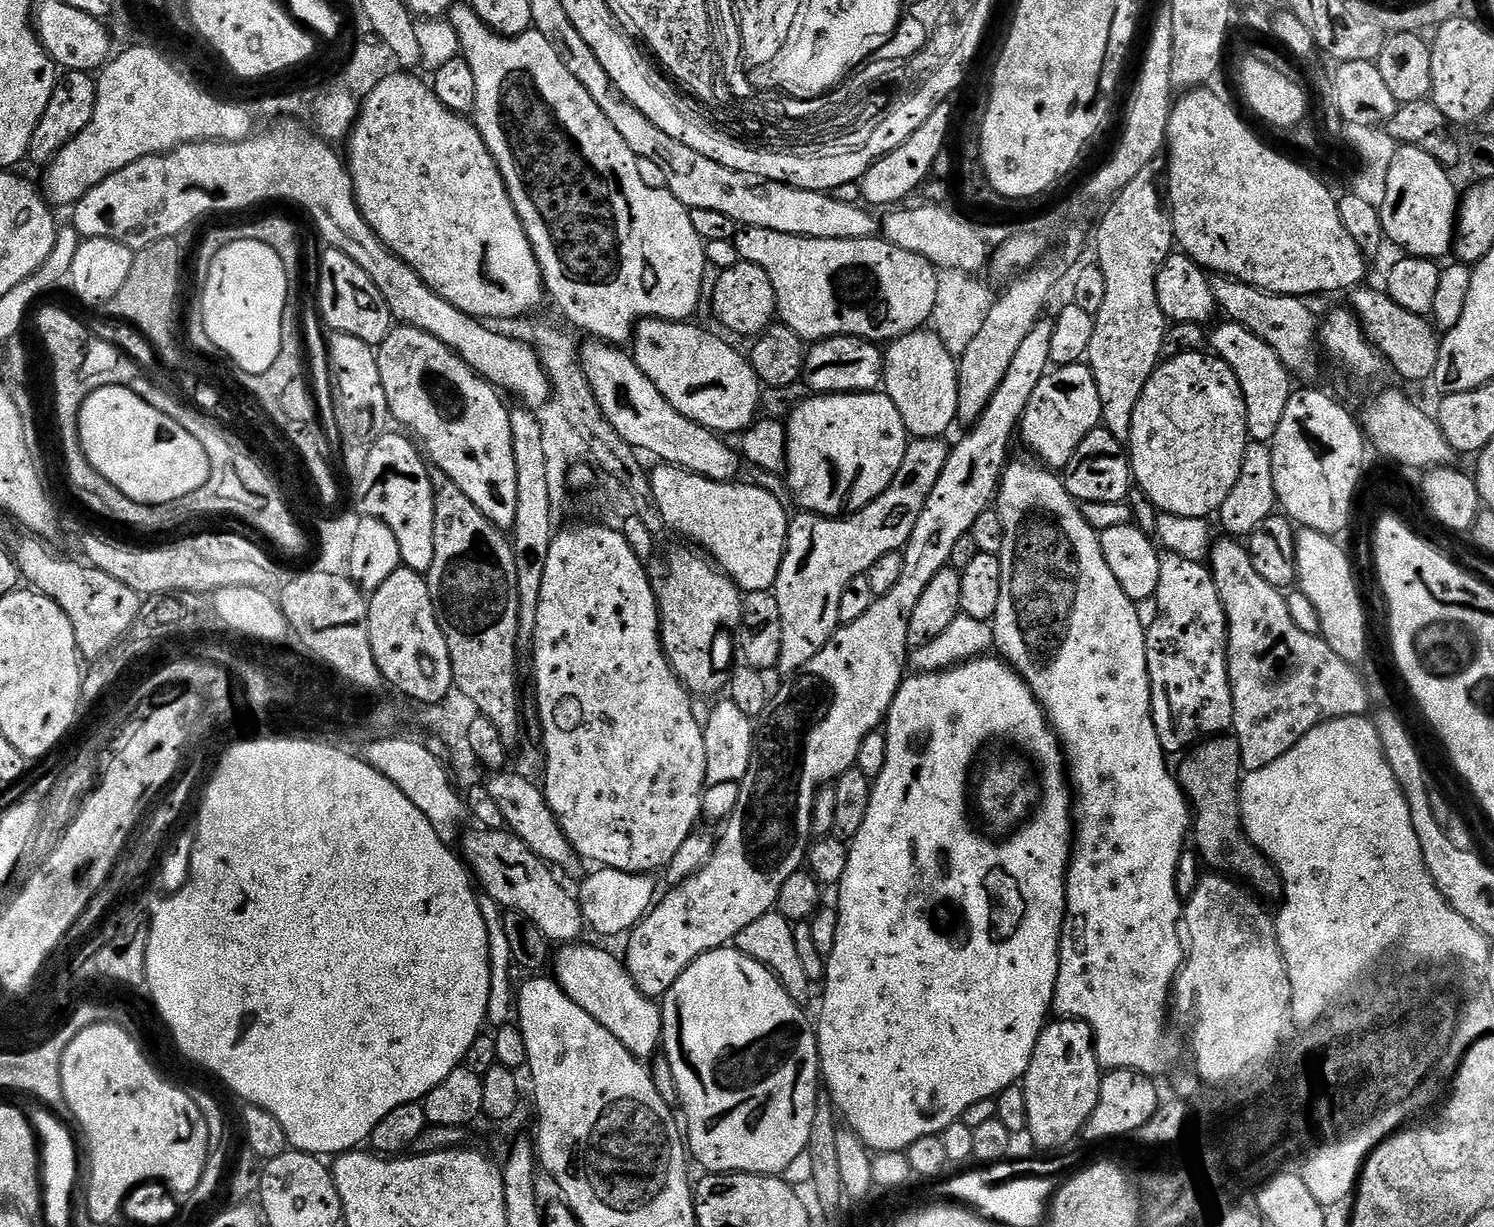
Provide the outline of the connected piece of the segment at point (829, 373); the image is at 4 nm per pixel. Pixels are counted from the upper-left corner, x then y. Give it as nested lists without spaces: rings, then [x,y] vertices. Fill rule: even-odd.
[[[832,336],[829,340],[817,340],[804,357],[803,383],[808,383],[816,394],[855,394],[879,389],[884,378],[884,352],[876,348],[879,347],[873,341],[857,336]]]

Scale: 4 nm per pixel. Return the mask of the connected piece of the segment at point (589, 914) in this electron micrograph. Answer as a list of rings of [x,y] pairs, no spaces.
[[[603,866],[581,886],[578,891],[580,909],[585,925],[600,936],[620,936],[631,933],[632,929],[652,911],[657,899],[656,884],[651,875],[638,872],[623,872]]]

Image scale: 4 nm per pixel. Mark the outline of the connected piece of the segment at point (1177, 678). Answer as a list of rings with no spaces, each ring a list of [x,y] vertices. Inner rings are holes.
[[[1167,550],[1160,552],[1154,599],[1158,614],[1146,629],[1146,662],[1152,691],[1154,730],[1158,730],[1158,742],[1162,742],[1165,753],[1184,754],[1193,746],[1231,729],[1234,698],[1228,681],[1228,623],[1211,567],[1199,560],[1182,558],[1182,554]]]

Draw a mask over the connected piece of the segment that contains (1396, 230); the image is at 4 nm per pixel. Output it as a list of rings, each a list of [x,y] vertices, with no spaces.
[[[1400,146],[1394,154],[1390,165],[1390,172],[1386,177],[1386,200],[1380,207],[1380,217],[1384,227],[1384,235],[1401,248],[1401,253],[1409,256],[1420,256],[1423,260],[1439,261],[1453,251],[1454,248],[1454,221],[1458,211],[1458,192],[1452,185],[1449,169],[1439,164],[1424,150]]]

